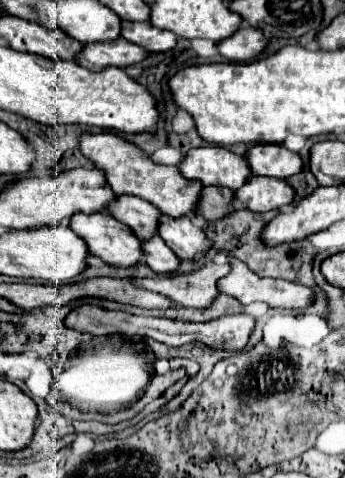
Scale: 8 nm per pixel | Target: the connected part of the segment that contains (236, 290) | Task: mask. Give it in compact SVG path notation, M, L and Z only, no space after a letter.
M220 250L220 254L226 256L226 262L230 266L230 272L218 280L218 290L220 292L226 292L228 296L234 296L236 300L240 300L244 304L262 300L262 302L266 302L268 306L274 306L274 308L304 308L304 306L310 306L312 294L314 294L312 288L292 284L292 282L286 282L286 280L276 280L276 278L260 278L242 260L232 256L230 252Z

